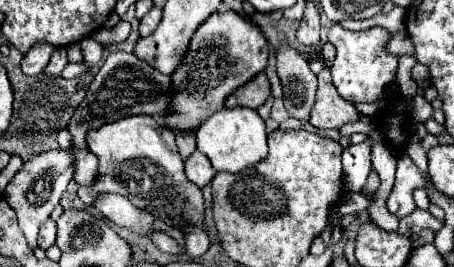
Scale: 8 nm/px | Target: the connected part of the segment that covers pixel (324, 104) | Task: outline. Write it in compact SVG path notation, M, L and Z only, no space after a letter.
M319 57L323 63L323 71L317 75L319 79L319 89L317 89L317 101L311 111L309 123L315 125L317 129L339 129L347 123L353 123L359 119L359 111L355 109L353 103L345 101L335 85L331 83L331 69L325 61L325 57Z

